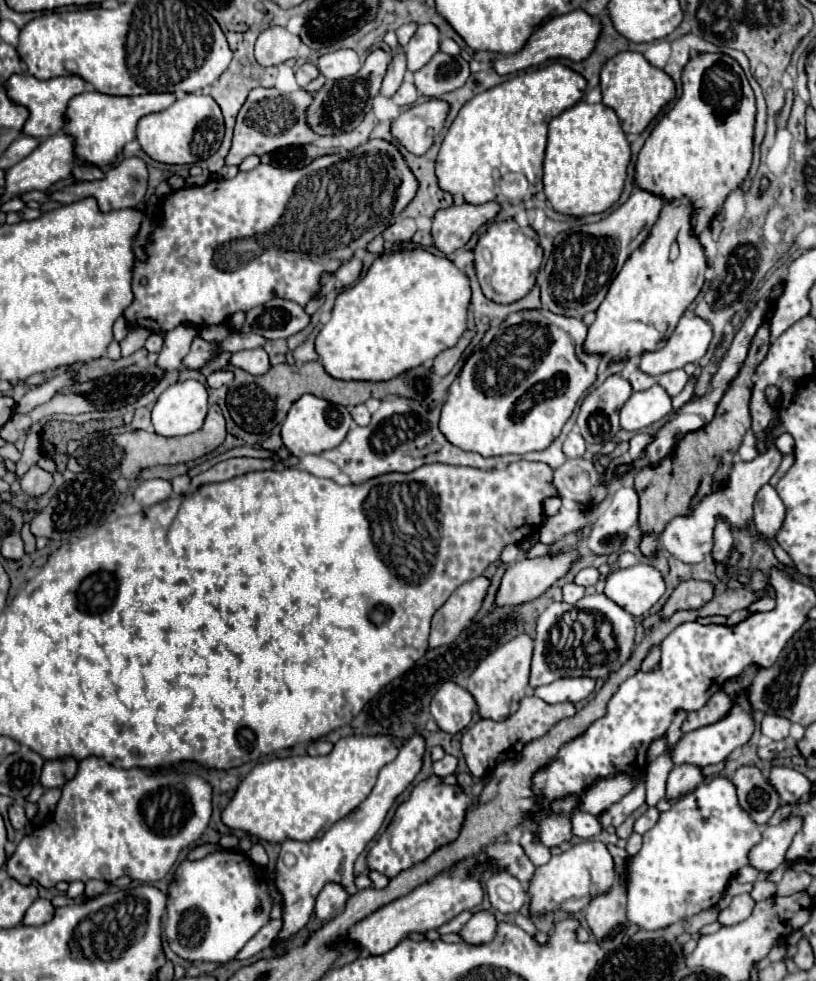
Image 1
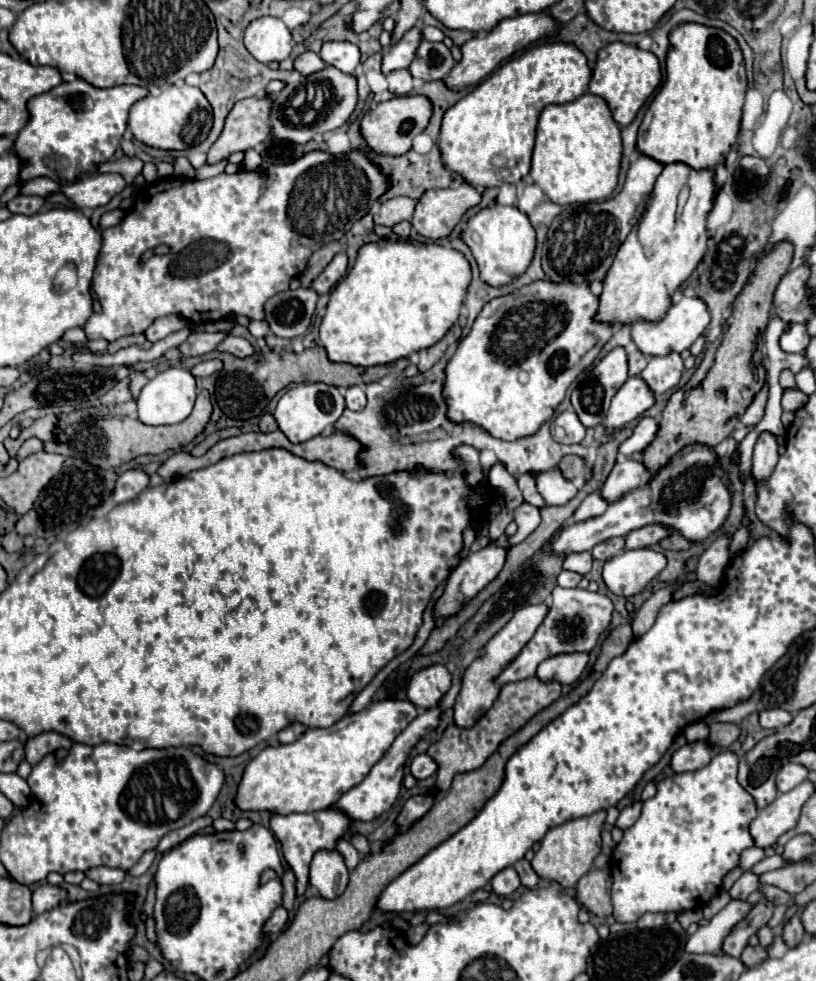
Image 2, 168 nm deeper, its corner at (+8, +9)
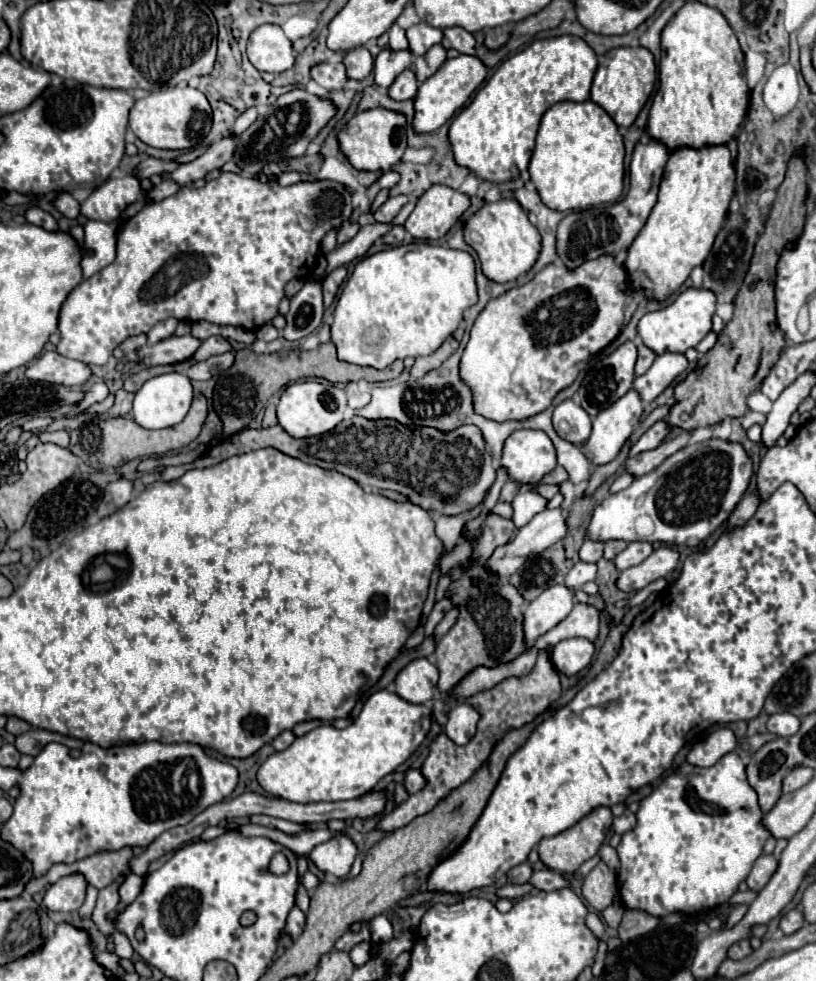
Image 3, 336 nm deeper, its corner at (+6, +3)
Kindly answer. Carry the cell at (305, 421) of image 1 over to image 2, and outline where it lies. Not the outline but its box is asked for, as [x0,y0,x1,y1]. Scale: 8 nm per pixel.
[274,382,346,444]

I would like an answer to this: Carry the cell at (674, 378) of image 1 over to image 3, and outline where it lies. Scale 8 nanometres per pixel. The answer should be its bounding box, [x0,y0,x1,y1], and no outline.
[634,354,688,402]

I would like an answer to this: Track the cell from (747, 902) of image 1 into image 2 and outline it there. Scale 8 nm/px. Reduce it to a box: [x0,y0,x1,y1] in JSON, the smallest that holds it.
[730,872,760,900]

